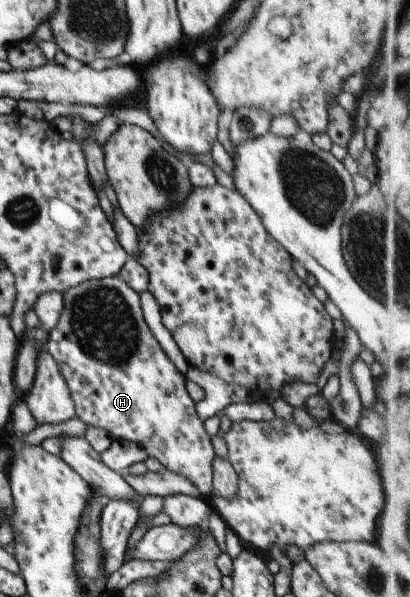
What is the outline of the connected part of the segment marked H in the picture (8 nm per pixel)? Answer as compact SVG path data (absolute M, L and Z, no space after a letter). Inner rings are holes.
M116 276L105 277L102 279L90 279L86 282L82 282L77 286L72 286L62 293L63 306L58 323L48 333L44 349L52 360L56 362L58 370L66 382L66 388L68 388L70 400L74 406L75 416L84 423L84 425L102 428L106 430L111 441L130 442L136 446L142 448L146 458L156 459L165 469L165 471L172 472L172 474L178 474L178 476L184 476L184 480L188 480L190 484L198 492L200 492L203 498L207 498L211 495L212 491L212 476L211 465L214 450L211 446L208 434L203 428L203 422L198 418L194 407L195 402L188 396L185 389L185 378L182 374L178 374L178 370L174 368L174 364L170 362L170 358L162 352L162 348L158 346L158 342L154 339L154 336L150 333L148 326L144 323L142 312L140 310L139 295L130 286L127 286L122 280L118 280Z

